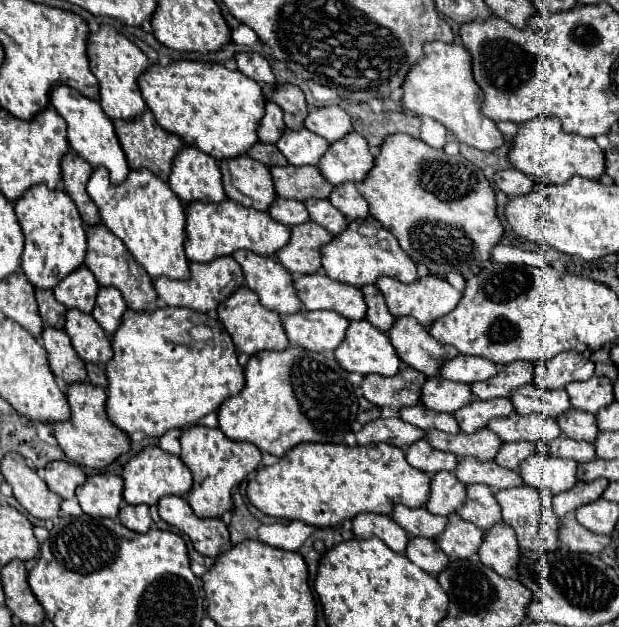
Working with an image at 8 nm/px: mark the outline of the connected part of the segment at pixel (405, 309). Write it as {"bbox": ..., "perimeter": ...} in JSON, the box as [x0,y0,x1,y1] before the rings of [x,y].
{"bbox":[376,275,462,327],"perimeter":[[[426,275],[426,277],[420,277],[414,283],[402,283],[402,281],[396,281],[394,277],[380,277],[376,287],[382,291],[386,305],[388,305],[388,309],[394,317],[412,315],[424,327],[428,327],[434,319],[450,313],[458,305],[458,299],[462,297],[460,291],[456,291],[446,279],[442,279],[438,275]]]}

